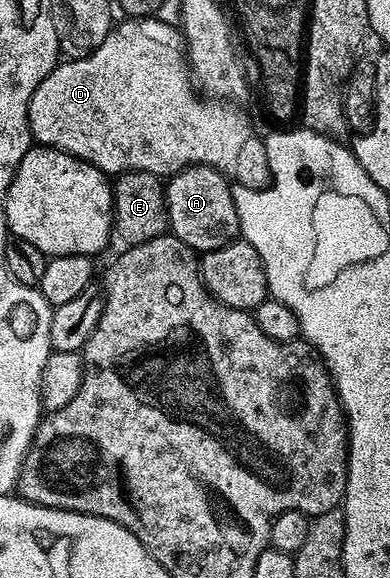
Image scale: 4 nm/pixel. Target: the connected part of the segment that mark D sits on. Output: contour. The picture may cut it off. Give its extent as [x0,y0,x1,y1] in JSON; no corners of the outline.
[28,17,270,189]

